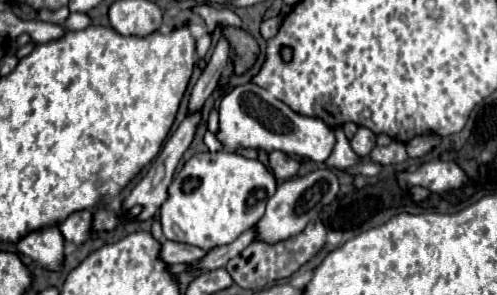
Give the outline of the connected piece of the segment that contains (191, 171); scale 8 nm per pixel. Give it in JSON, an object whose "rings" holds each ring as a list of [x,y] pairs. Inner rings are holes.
{"rings":[[[201,152],[191,156],[181,172],[173,178],[169,186],[169,200],[161,206],[161,224],[167,240],[185,242],[203,250],[211,250],[221,244],[231,244],[239,234],[253,228],[265,212],[267,200],[273,196],[277,180],[259,160],[249,160],[235,152]]]}

